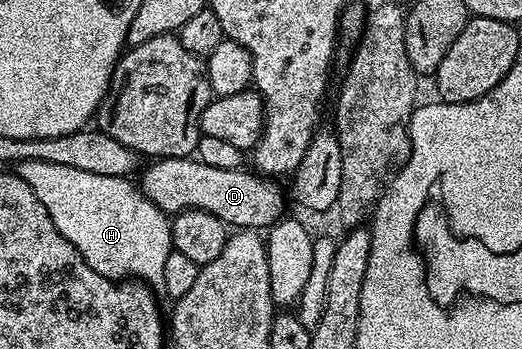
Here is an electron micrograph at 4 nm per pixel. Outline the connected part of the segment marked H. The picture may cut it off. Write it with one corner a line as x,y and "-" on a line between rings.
19,161
16,172
32,191
36,191
36,199
44,203
44,211
52,219
56,231
68,239
80,251
84,263
92,267
100,275
110,281
125,281
137,279
150,286
151,289
161,290
164,283
164,262
172,252
171,218
152,199
142,194
133,180
112,175
92,175
92,171
80,171
80,167
63,167
60,163
44,163
43,161

